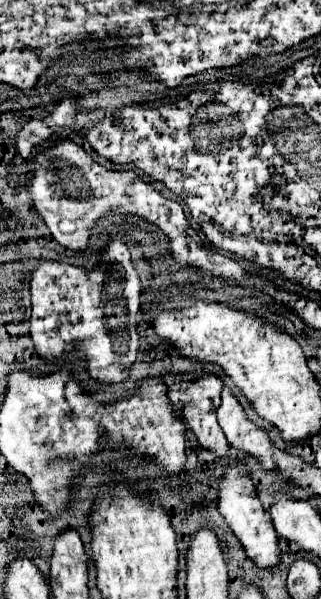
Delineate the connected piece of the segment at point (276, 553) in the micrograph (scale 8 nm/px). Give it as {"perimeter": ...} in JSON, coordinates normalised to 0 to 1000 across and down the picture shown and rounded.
{"perimeter":[[[735,773],[729,780],[710,783],[704,796],[685,803],[685,833],[679,833],[679,853],[698,860],[698,866],[710,870],[710,876],[723,880],[729,893],[748,900],[748,907],[766,917],[766,927],[779,930],[779,937],[798,940],[798,947],[835,950],[835,947],[860,947],[879,937],[879,920],[866,910],[866,890],[847,876],[847,863],[835,863],[835,853],[816,846],[785,800],[766,790],[766,776],[760,773]]]}

